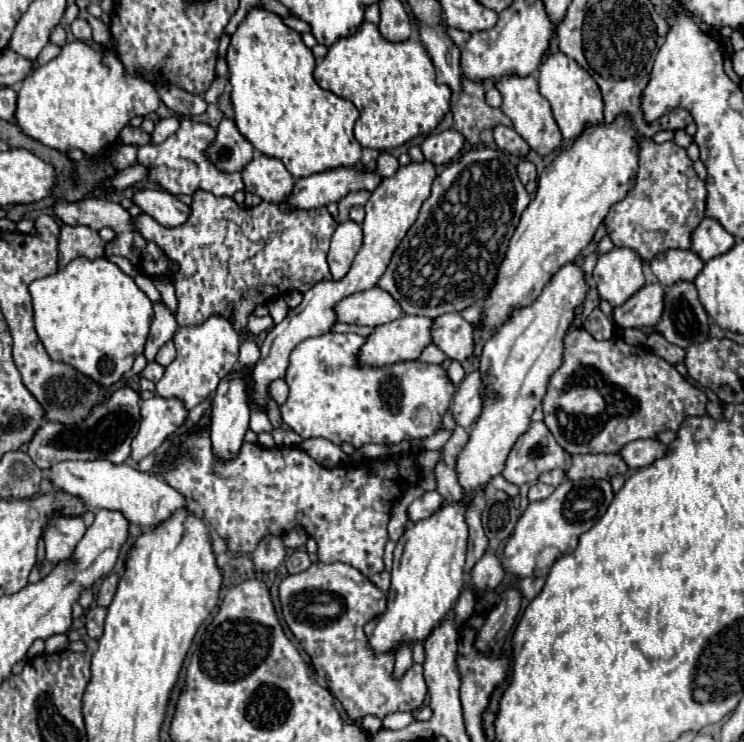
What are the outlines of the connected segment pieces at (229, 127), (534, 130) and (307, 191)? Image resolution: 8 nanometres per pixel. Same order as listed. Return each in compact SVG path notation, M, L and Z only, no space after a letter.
M224 117L218 125L216 143L208 149L208 157L220 171L242 171L244 163L248 163L254 155L252 145L240 135L234 119Z
M506 75L500 77L496 81L496 89L502 95L502 111L512 119L516 133L540 155L548 155L552 153L560 143L562 143L562 135L560 129L552 117L550 111L550 103L540 95L538 91L538 83L532 75L526 77L518 77L518 75Z
M360 167L354 169L332 169L316 173L294 183L292 193L286 197L290 209L316 209L340 201L346 193L368 189L374 191L382 179L376 173L362 173Z

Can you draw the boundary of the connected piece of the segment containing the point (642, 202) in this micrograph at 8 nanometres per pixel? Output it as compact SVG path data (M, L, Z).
M648 137L638 139L640 141L640 171L636 177L634 189L620 201L616 203L610 213L606 215L604 223L608 229L608 237L614 241L616 247L630 247L638 251L638 255L648 263L652 255L666 251L666 249L690 249L690 233L694 227L702 221L706 213L706 185L704 181L698 179L690 157L686 155L686 149L678 147L674 141L668 143L654 143Z

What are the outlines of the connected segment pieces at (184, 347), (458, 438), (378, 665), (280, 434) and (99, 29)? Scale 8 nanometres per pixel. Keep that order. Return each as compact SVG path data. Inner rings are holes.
M210 315L196 327L178 327L172 341L176 345L176 359L166 367L164 377L156 383L156 393L166 399L180 397L184 399L184 405L192 409L208 399L216 391L218 381L236 367L240 339L226 317Z
M456 427L452 437L448 439L448 443L440 449L440 459L434 467L434 477L436 477L436 485L438 485L438 493L446 499L446 501L460 501L464 497L462 487L458 485L456 479L456 455L460 453L460 449L464 447L464 443L468 441L468 431L462 427Z
M312 563L310 569L288 575L280 583L280 603L284 619L294 633L300 647L310 655L316 673L326 681L326 687L334 693L334 697L342 703L348 717L352 721L362 721L366 715L374 715L384 719L388 713L396 711L416 711L426 697L426 683L422 675L422 667L414 663L402 679L394 677L394 649L388 653L374 653L368 643L368 635L364 633L364 625L386 613L386 593L380 591L374 583L370 583L360 571L348 567L346 563Z
M274 429L272 435L274 435L274 441L276 441L278 447L298 447L298 445L302 445L302 441L304 441L298 433L294 433L294 431L284 431L284 429Z
M80 9L78 17L86 19L86 21L90 23L90 27L92 27L92 35L94 35L94 41L96 41L96 43L100 43L100 45L106 45L106 43L108 43L108 39L110 39L110 29L108 29L100 19L92 17L86 9Z

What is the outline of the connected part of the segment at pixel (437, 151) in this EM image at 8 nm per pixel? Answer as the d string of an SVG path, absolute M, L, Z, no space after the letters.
M448 129L442 133L430 133L420 147L428 161L432 161L434 165L446 165L460 155L462 145L464 137L456 129Z

